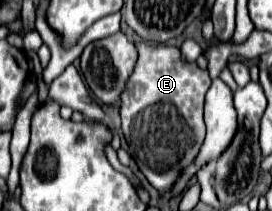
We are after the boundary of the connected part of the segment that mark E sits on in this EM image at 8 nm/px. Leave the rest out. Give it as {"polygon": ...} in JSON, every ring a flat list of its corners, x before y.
{"polygon":[[137,43,137,49,139,49,137,67,129,77,129,87,125,89,125,95,121,97,121,127,129,143,129,155,135,159,139,171,147,177,147,181,155,189,169,191,179,181,183,169,195,163,199,149,205,141,203,103,205,103,205,93,211,87,211,77,209,71,201,69,195,61,183,61,181,51,177,47,165,47,165,45,151,47,147,43]]}

